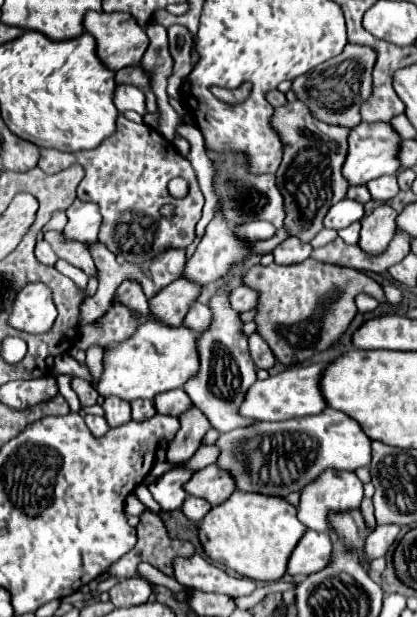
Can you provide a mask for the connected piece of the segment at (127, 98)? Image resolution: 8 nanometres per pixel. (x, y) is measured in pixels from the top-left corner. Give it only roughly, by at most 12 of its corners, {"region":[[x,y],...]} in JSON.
{"region":[[117,86],[119,112],[147,114],[145,94],[135,86]]}

